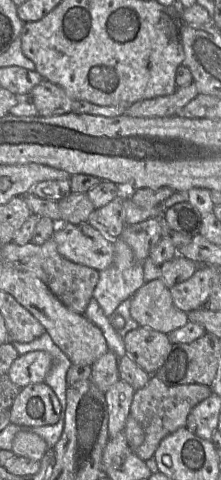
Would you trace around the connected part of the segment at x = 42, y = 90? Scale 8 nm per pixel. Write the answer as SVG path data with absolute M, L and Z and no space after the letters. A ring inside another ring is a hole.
M43 80L41 83L36 85L31 90L30 95L32 96L34 105L36 106L39 116L55 116L70 113L72 112L73 101L83 101L83 100L72 100L60 86L46 80Z

